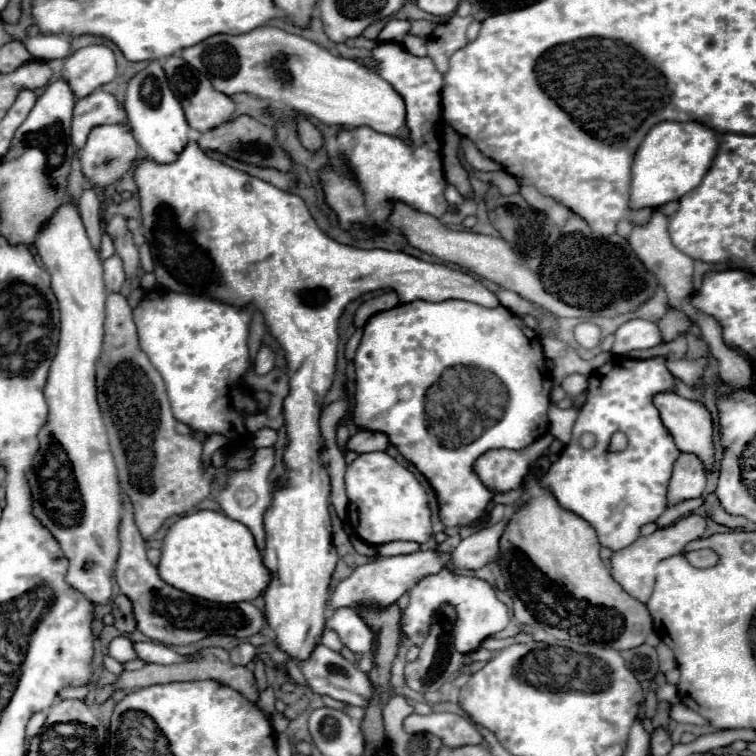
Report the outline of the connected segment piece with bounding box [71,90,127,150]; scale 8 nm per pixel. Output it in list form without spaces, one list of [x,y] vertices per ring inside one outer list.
[[[97,90],[73,108],[71,143],[77,150],[82,149],[91,128],[102,124],[127,124],[127,114],[113,94]]]

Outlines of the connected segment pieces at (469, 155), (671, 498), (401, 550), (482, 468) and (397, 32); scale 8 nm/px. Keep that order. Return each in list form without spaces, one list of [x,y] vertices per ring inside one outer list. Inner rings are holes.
[[[463,138],[461,148],[463,148],[463,152],[465,152],[465,160],[467,160],[475,170],[489,172],[489,170],[495,170],[495,168],[497,168],[497,162],[491,160],[491,158],[487,158],[487,156],[483,156],[469,138]]]
[[[681,454],[675,460],[673,476],[667,488],[667,506],[675,506],[683,500],[699,498],[705,490],[705,468],[693,454]]]
[[[387,542],[377,548],[381,556],[399,556],[399,554],[411,554],[417,552],[421,546],[417,542]]]
[[[545,434],[529,446],[525,446],[523,450],[487,450],[479,460],[477,476],[485,484],[485,488],[489,488],[495,494],[515,490],[521,486],[529,464],[533,464],[549,448],[551,442],[553,436]]]
[[[391,18],[391,20],[385,24],[385,28],[381,30],[377,42],[379,42],[379,44],[381,44],[381,42],[395,42],[395,44],[399,44],[399,42],[403,40],[403,36],[409,32],[409,28],[411,28],[411,20]]]

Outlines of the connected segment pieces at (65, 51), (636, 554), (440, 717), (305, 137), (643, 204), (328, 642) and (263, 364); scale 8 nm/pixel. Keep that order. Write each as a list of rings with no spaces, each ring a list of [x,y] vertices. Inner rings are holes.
[[[25,36],[19,42],[37,60],[55,60],[69,56],[69,40],[65,36]]]
[[[689,514],[681,520],[677,520],[675,524],[667,526],[667,528],[659,528],[653,534],[645,536],[645,538],[637,538],[631,546],[627,546],[625,550],[617,550],[611,556],[611,576],[629,592],[633,594],[637,600],[647,602],[653,586],[655,586],[655,568],[661,560],[675,556],[675,554],[683,554],[685,546],[691,540],[701,538],[701,534],[705,532],[705,518],[697,516],[697,514]]]
[[[413,714],[405,720],[405,730],[409,732],[431,732],[443,740],[445,746],[465,746],[479,744],[481,734],[467,718],[459,714]]]
[[[299,118],[299,140],[307,150],[317,150],[321,146],[321,132],[307,118]]]
[[[661,122],[653,126],[633,158],[629,208],[659,208],[665,202],[679,200],[701,184],[713,154],[717,154],[717,134],[699,122]]]
[[[325,630],[325,632],[321,634],[321,640],[319,640],[319,642],[325,644],[325,646],[329,646],[329,648],[335,650],[335,652],[341,652],[341,648],[343,648],[341,640],[337,638],[337,634],[333,634],[333,630]]]
[[[261,348],[255,358],[255,374],[259,376],[267,374],[269,370],[273,370],[273,364],[275,364],[275,354],[269,348]]]

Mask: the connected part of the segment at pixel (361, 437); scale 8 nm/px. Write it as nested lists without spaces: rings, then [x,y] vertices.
[[[359,430],[349,442],[347,448],[355,452],[373,452],[373,450],[387,450],[391,446],[389,438],[383,432],[369,432]]]

